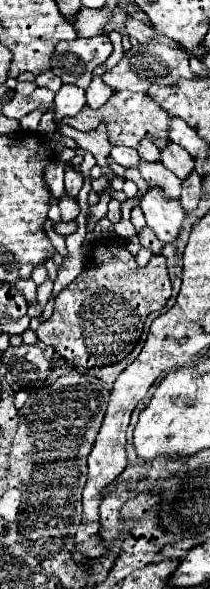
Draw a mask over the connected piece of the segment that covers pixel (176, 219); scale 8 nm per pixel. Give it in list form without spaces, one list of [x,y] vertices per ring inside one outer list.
[[[148,187],[140,199],[140,209],[146,217],[148,227],[160,241],[174,241],[182,229],[184,207],[178,199],[166,197],[162,187]]]

